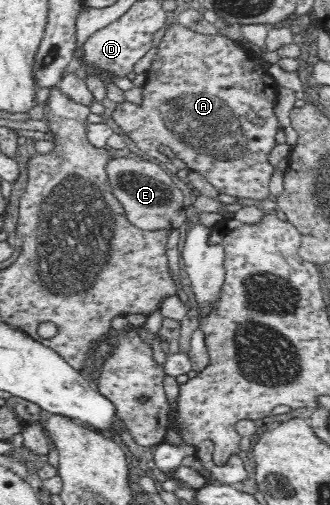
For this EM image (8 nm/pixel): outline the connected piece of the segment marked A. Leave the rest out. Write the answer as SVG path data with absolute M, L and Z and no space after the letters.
M179 23L170 24L167 28L161 31L163 38L157 45L157 53L151 61L151 67L145 73L146 82L142 88L143 98L141 105L125 102L117 104L113 107L111 118L116 123L129 139L141 149L149 159L155 158L159 163L168 163L174 156L185 162L187 168L191 172L203 174L209 183L217 189L219 193L225 195L233 195L233 197L243 197L243 199L260 199L263 200L269 195L269 177L274 171L274 167L267 161L267 155L273 147L275 147L275 133L280 125L277 123L277 118L274 116L274 105L277 102L277 87L273 76L265 70L259 63L250 56L250 53L244 51L243 47L237 42L232 41L228 37L219 35L203 35L203 33L195 33L183 27Z

